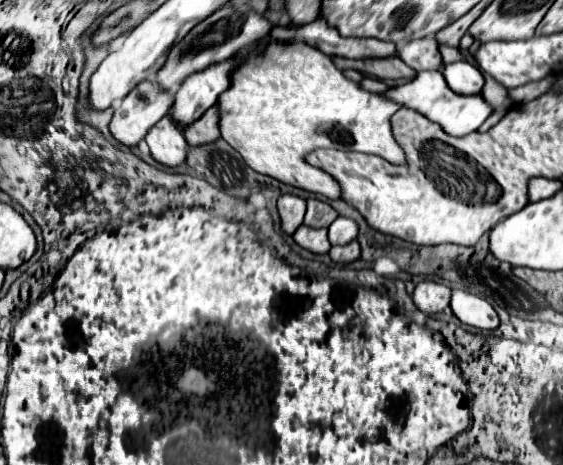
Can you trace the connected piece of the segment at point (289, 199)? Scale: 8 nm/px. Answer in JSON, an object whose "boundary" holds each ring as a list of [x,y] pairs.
{"boundary":[[[283,194],[277,202],[279,216],[281,216],[281,230],[285,234],[293,234],[301,224],[305,216],[305,198],[297,194]]]}

